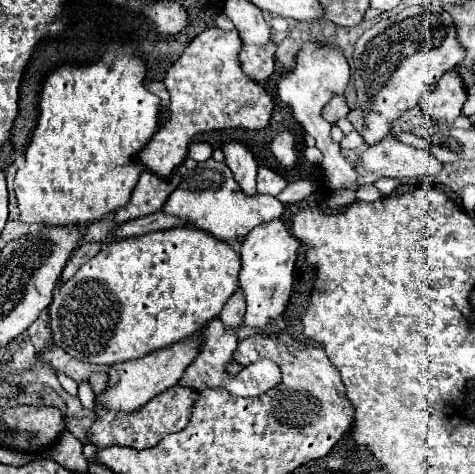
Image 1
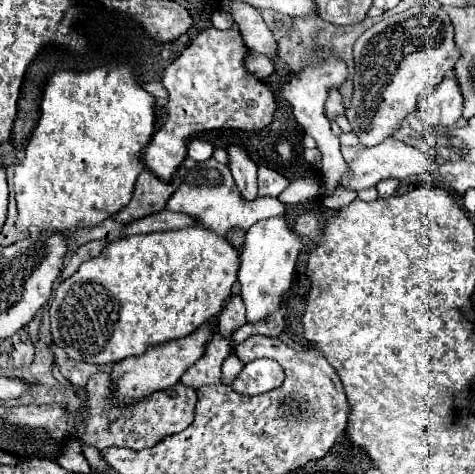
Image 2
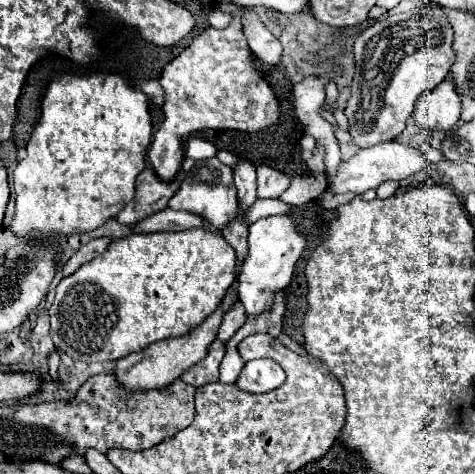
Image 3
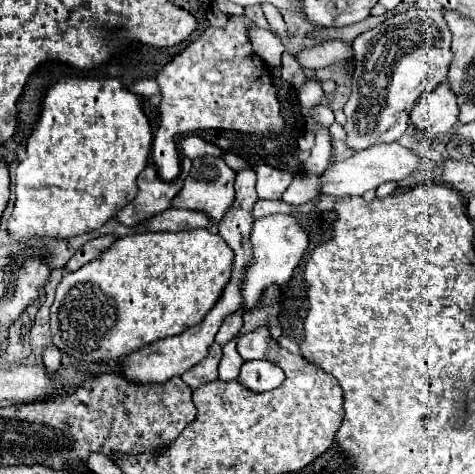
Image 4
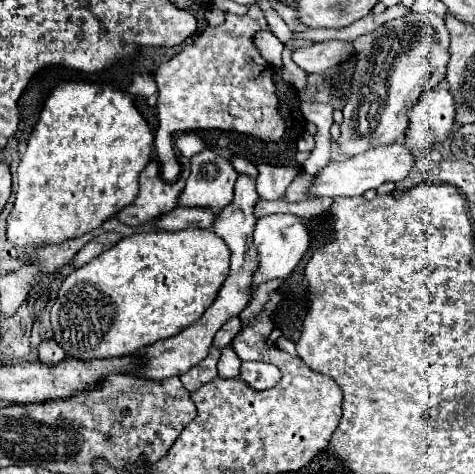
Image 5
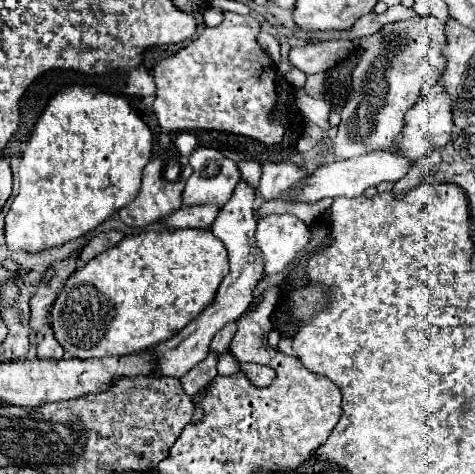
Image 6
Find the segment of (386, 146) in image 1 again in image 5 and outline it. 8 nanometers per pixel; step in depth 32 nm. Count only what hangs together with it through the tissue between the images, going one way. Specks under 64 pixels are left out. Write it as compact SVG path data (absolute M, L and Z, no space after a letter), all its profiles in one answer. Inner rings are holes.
M392 144L388 148L372 148L360 156L352 156L348 160L342 162L330 162L326 168L322 168L314 180L312 186L308 190L310 198L322 198L322 196L362 196L366 190L370 188L378 188L382 182L398 182L404 176L408 176L408 172L412 170L412 166L416 164L416 160L412 160L412 156L408 156L408 152L404 152L404 146L400 144Z

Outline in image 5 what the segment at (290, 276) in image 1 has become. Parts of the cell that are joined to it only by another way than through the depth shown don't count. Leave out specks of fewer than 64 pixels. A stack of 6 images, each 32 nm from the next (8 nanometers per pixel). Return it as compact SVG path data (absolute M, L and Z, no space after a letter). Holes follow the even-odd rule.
M270 214L270 216L258 218L256 230L254 230L254 244L256 244L258 254L260 254L260 268L258 268L258 276L254 276L252 290L266 280L288 278L290 272L296 268L296 264L300 262L300 258L304 256L304 252L310 246L310 232L298 216Z

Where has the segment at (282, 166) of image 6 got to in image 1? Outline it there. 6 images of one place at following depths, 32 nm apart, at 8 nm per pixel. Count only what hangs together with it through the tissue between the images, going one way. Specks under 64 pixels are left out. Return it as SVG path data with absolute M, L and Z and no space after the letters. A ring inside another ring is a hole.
M260 166L258 168L258 194L268 194L268 196L278 196L286 188L286 180L276 174L274 170Z

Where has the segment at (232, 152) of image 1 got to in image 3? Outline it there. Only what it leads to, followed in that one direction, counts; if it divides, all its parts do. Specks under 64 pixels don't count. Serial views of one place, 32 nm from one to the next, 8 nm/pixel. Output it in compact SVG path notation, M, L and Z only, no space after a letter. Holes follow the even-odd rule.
M242 160L234 168L234 180L236 180L236 190L238 190L238 202L240 202L240 214L244 214L252 202L256 202L256 168L248 162Z

